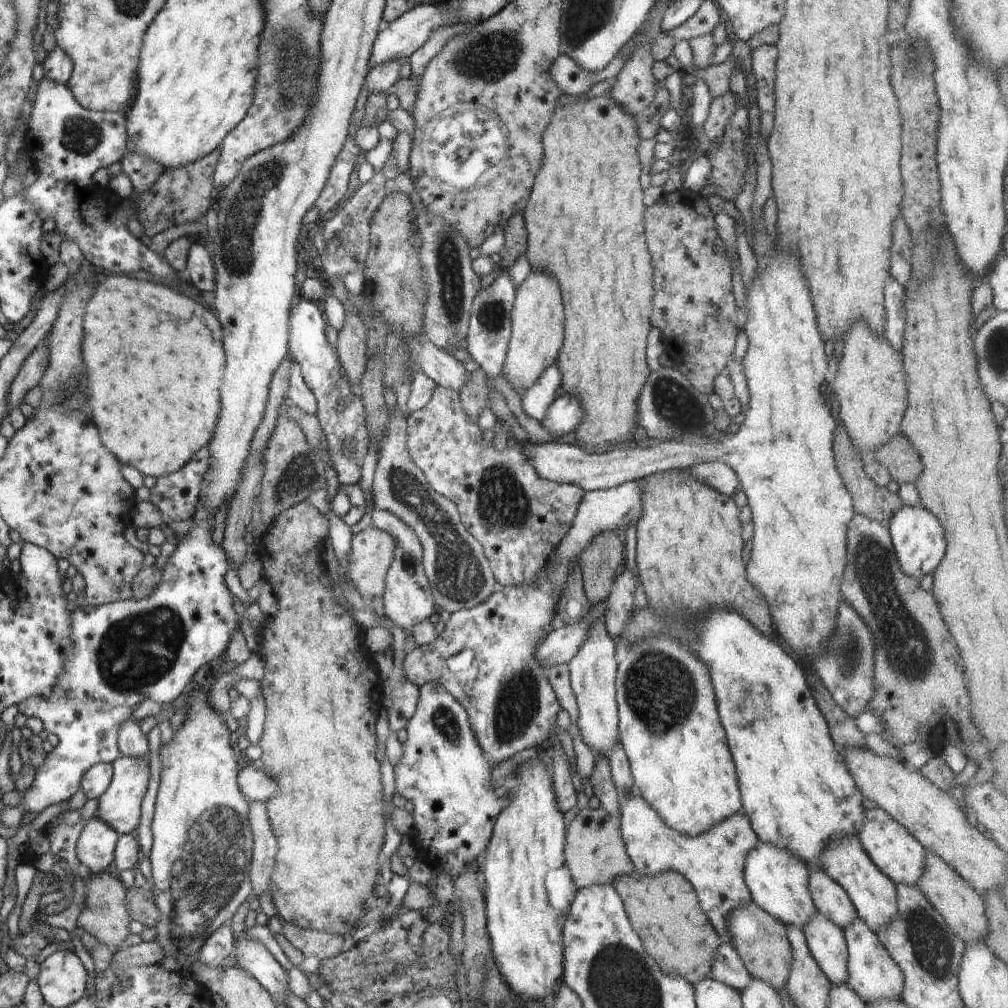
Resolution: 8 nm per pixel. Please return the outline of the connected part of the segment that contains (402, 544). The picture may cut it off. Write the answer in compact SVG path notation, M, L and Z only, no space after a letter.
M373 508L371 514L375 527L384 530L394 538L394 556L386 574L385 589L382 595L384 612L386 618L397 624L404 633L410 634L418 622L429 619L434 612L438 611L434 598L432 598L430 583L422 566L423 546L414 534L414 530L406 522L402 522L402 519L394 516L392 512Z

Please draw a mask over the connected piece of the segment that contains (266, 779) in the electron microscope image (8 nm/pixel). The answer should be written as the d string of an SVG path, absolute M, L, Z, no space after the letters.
M249 766L241 768L237 774L237 783L241 793L249 802L266 804L278 794L278 784L266 772Z

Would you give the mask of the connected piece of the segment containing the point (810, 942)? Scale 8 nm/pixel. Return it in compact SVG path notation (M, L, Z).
M817 910L810 922L806 922L803 933L812 958L816 960L818 968L824 972L831 986L847 984L848 952L842 928L838 928Z

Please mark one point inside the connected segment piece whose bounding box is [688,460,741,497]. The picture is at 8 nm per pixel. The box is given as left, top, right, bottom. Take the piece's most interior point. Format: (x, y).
(720, 476)

